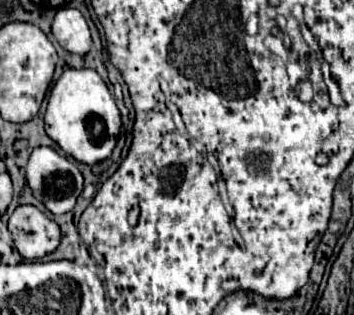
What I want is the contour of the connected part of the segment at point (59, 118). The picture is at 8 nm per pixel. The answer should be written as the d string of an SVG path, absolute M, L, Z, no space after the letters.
M67 68L61 74L49 96L45 130L47 136L55 140L61 150L73 156L77 162L97 164L111 156L121 130L121 114L107 84L95 70Z

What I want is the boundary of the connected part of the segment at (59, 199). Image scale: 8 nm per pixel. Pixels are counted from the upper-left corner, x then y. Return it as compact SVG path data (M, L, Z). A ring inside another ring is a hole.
M35 148L27 162L27 184L33 190L33 196L53 214L71 212L81 190L83 190L83 176L79 168L63 154L57 154L53 148Z

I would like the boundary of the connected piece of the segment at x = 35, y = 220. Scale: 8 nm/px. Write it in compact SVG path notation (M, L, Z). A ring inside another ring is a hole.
M31 204L15 208L9 218L9 230L19 254L27 260L43 258L59 246L59 226Z

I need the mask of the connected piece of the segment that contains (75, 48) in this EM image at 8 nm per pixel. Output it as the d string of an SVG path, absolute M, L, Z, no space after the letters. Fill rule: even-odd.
M59 8L53 20L51 32L55 40L71 54L87 54L91 48L91 34L87 20L75 8Z

